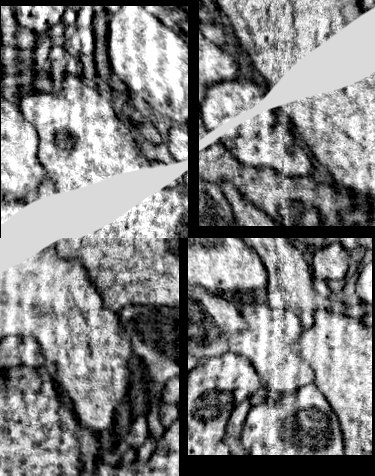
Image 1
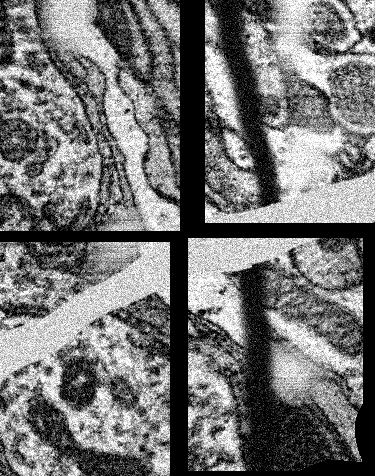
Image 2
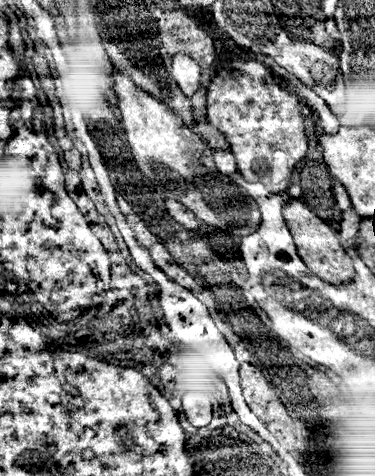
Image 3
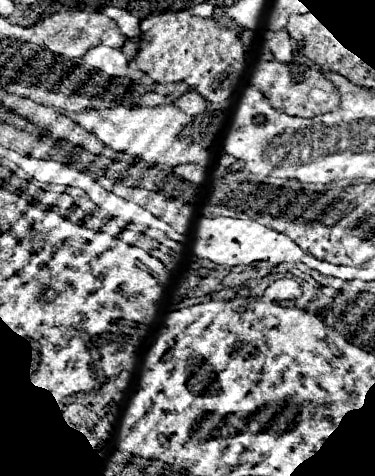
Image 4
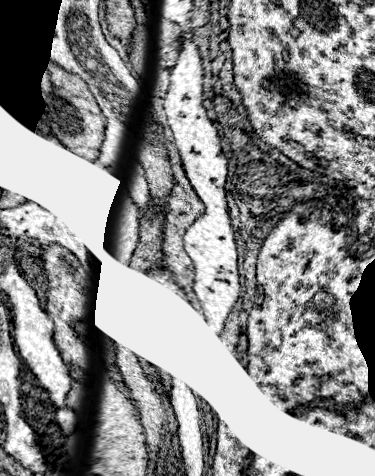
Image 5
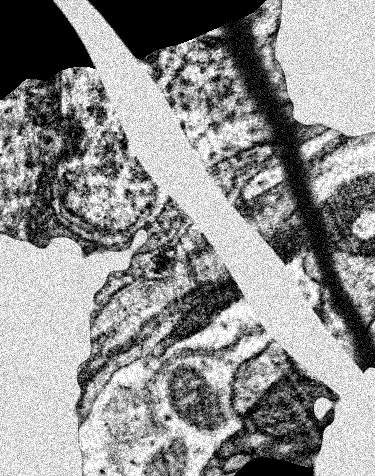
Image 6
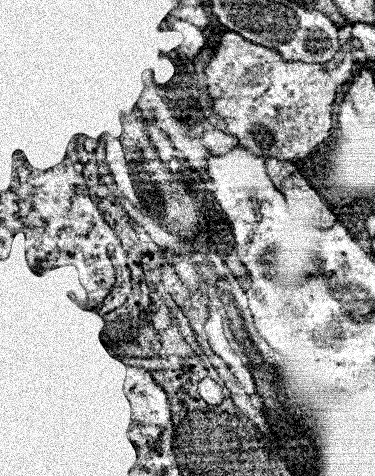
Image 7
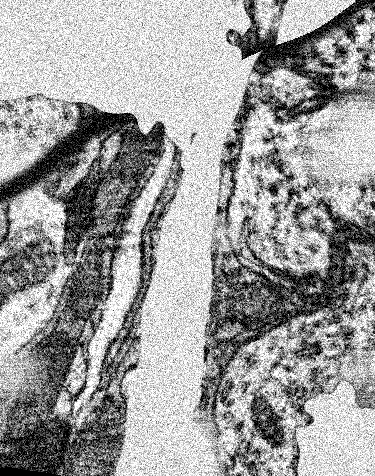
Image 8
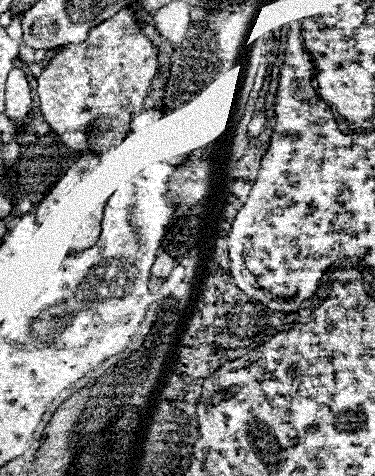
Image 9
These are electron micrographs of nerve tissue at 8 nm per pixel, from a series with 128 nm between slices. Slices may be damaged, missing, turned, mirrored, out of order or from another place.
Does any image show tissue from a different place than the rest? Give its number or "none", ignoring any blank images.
1

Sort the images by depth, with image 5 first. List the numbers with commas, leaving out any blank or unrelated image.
5, 2, 4, 3, 8, 9, 7, 6

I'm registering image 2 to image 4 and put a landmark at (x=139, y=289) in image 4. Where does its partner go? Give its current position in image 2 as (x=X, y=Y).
(x=78, y=189)

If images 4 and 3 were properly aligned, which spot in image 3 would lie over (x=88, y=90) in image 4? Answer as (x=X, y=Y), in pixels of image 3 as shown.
(x=160, y=93)

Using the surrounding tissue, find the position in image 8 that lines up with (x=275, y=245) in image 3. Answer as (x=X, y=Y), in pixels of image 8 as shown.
(x=25, y=223)

